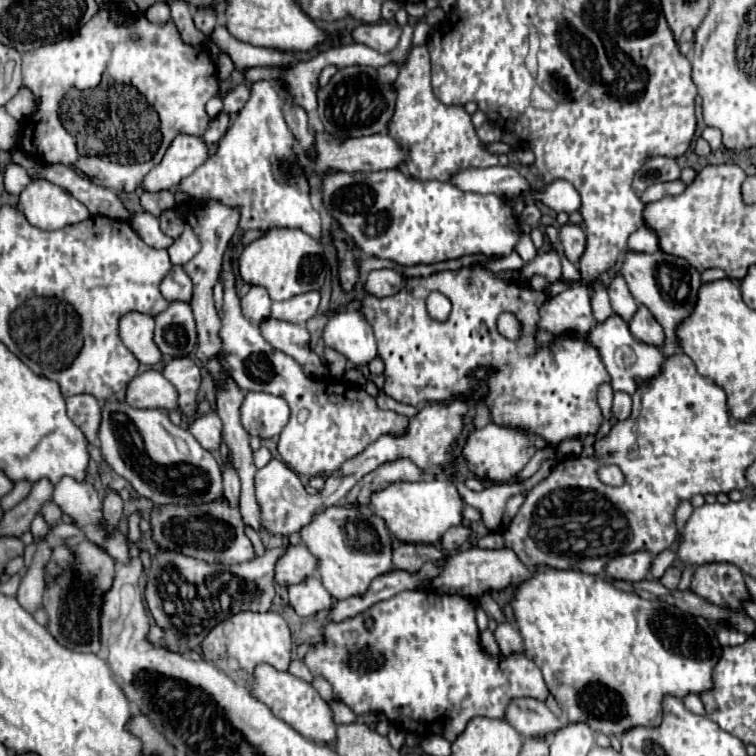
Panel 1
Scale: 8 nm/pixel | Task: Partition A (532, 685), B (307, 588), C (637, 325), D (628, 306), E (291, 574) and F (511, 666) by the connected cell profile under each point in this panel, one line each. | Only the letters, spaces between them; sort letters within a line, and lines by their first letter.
A F
B
C
D
E

